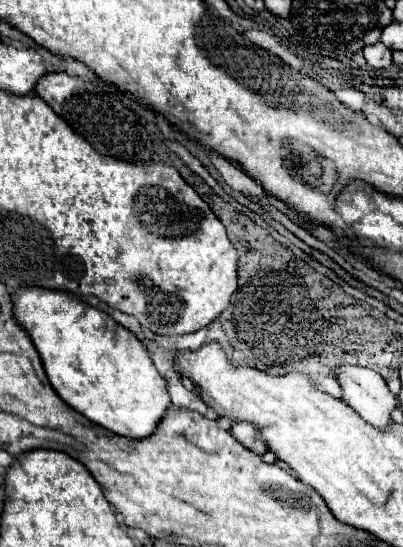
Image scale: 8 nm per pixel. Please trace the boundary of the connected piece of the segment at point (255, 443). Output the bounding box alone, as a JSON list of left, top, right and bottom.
[231,422,267,454]

